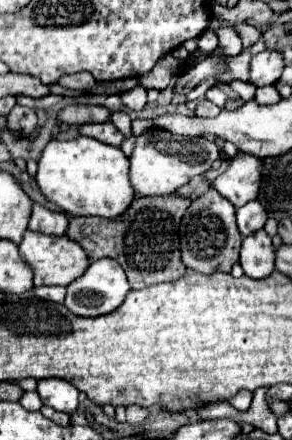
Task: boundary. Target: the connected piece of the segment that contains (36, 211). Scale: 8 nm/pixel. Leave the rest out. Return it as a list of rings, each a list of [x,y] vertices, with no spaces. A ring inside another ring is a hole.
[[[35,203],[33,205],[33,213],[29,219],[29,229],[37,231],[37,233],[45,233],[45,235],[63,235],[67,233],[67,217],[63,213],[55,213],[49,211],[47,207]]]

